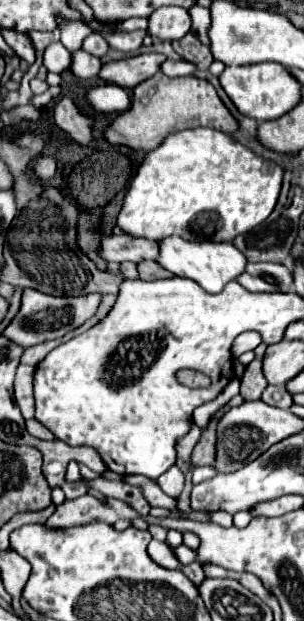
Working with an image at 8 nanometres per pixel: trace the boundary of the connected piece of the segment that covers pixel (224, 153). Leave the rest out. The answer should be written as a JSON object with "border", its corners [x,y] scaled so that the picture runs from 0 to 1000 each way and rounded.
{"border":[[[648,205],[648,208],[615,208],[615,211],[582,211],[569,217],[556,217],[516,240],[490,243],[477,250],[477,256],[464,259],[464,266],[451,269],[444,282],[431,285],[424,291],[424,301],[411,308],[411,320],[405,320],[405,333],[385,346],[385,366],[405,372],[405,375],[424,375],[424,378],[451,378],[451,382],[477,382],[477,385],[503,385],[503,388],[530,388],[543,382],[563,382],[563,378],[595,378],[602,385],[622,385],[622,388],[766,388],[786,375],[806,375],[819,369],[832,369],[839,362],[865,359],[905,327],[911,327],[911,317],[918,317],[918,304],[924,304],[924,285],[931,285],[931,272],[918,266],[905,266],[898,259],[878,259],[878,256],[859,256],[845,253],[832,243],[819,243],[813,237],[799,237],[793,230],[780,230],[773,224],[760,224],[747,214],[727,214],[714,208],[688,208],[688,205]]]}

